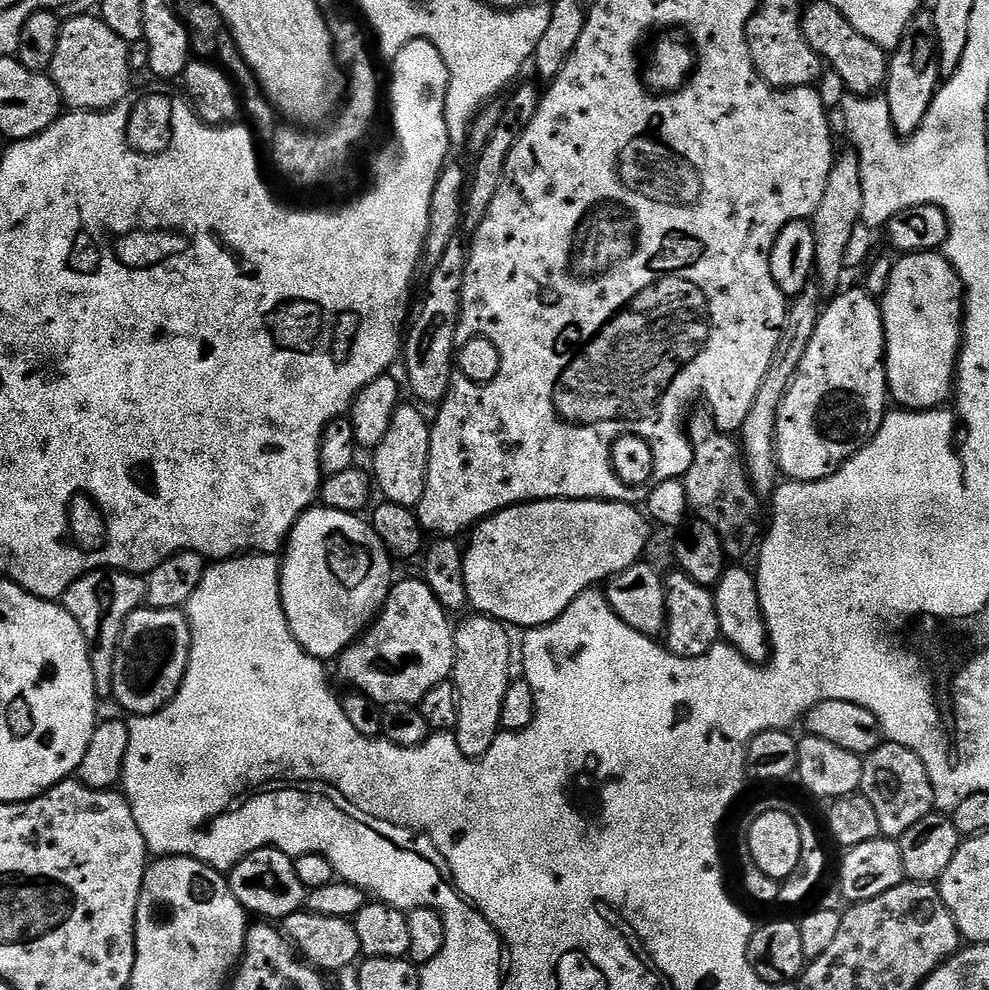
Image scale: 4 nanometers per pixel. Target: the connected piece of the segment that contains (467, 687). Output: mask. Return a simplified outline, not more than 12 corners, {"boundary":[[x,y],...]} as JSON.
{"boundary":[[472,614],[455,629],[454,735],[486,755],[501,731],[514,676],[499,620]]}

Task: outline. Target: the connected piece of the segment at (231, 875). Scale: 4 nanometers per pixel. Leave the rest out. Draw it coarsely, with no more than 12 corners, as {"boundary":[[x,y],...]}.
{"boundary":[[254,850],[227,873],[245,912],[283,922],[309,889],[295,859]]}

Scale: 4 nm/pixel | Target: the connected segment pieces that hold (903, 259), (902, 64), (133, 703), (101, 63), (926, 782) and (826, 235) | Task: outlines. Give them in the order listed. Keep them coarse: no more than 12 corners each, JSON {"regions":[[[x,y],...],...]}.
{"regions":[[[939,251],[893,263],[879,301],[888,394],[954,396],[964,284]],[[931,11],[906,26],[882,99],[901,138],[922,126],[941,83]],[[178,608],[124,623],[112,696],[161,712],[188,669],[192,627]],[[65,19],[50,69],[69,109],[102,112],[134,79],[100,20]],[[882,742],[863,757],[859,795],[881,837],[933,815],[934,786],[918,754]],[[855,151],[833,159],[810,217],[814,276],[828,294],[846,275],[846,245],[861,223]]]}

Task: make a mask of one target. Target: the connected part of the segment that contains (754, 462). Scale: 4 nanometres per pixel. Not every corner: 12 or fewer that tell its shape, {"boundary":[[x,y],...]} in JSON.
{"boundary":[[822,292],[791,297],[778,350],[742,429],[748,478],[778,487],[778,406],[814,338]]}

